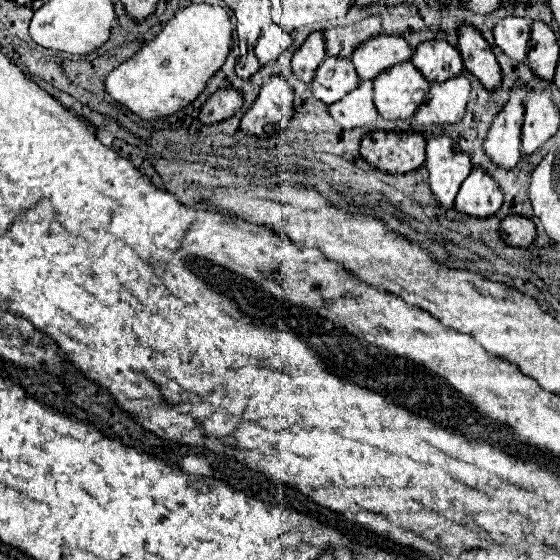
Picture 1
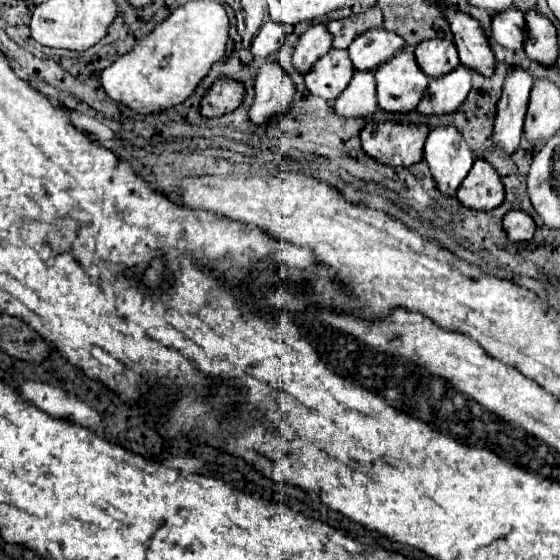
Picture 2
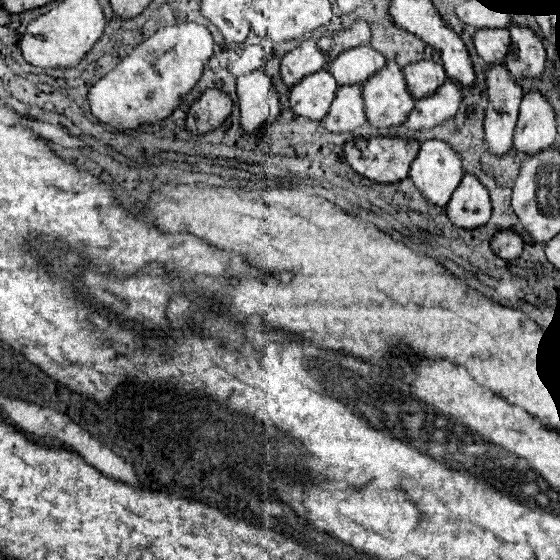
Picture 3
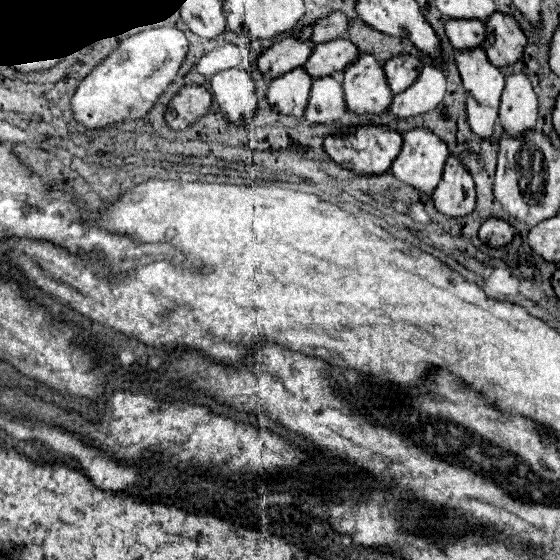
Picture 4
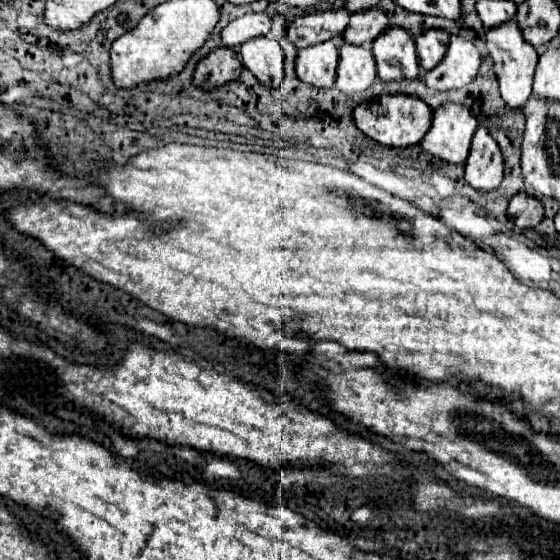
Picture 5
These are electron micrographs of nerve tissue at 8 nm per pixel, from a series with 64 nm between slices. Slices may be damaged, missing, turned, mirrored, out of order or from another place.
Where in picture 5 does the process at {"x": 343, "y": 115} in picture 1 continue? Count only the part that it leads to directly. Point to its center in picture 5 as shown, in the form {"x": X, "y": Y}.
{"x": 357, "y": 69}

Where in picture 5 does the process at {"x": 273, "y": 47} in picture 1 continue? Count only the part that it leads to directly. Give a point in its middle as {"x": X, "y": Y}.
{"x": 253, "y": 24}

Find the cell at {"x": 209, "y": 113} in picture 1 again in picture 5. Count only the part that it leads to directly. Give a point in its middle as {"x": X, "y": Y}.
{"x": 221, "y": 66}

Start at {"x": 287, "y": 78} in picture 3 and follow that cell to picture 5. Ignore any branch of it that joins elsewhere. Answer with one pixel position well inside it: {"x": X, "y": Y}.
{"x": 321, "y": 26}

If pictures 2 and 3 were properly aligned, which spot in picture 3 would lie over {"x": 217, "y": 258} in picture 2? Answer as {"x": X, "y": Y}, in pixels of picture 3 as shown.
{"x": 204, "y": 281}

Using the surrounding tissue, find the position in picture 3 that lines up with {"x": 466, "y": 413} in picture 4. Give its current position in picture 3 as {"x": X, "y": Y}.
{"x": 473, "y": 419}

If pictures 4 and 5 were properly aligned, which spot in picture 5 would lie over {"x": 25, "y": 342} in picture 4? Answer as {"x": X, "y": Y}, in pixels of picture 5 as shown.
{"x": 48, "y": 308}

